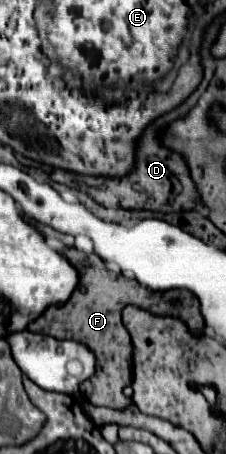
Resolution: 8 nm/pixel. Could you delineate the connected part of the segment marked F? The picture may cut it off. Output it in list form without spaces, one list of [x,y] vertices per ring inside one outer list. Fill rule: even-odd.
[[[62,249],[62,255],[78,267],[80,283],[78,289],[70,295],[70,301],[66,305],[50,305],[38,321],[30,321],[30,331],[50,335],[54,339],[72,339],[82,345],[86,345],[90,351],[94,351],[96,357],[96,371],[94,377],[82,381],[80,393],[86,401],[92,405],[102,405],[110,409],[124,409],[130,405],[130,399],[122,393],[124,387],[132,383],[132,345],[130,335],[126,327],[122,325],[122,307],[132,303],[140,309],[146,309],[154,315],[172,315],[180,317],[192,333],[200,335],[204,331],[204,319],[200,315],[200,303],[198,299],[186,291],[186,289],[168,289],[168,291],[152,291],[142,287],[134,279],[126,279],[122,273],[114,273],[106,269],[104,261],[96,255],[86,255],[78,249]]]

